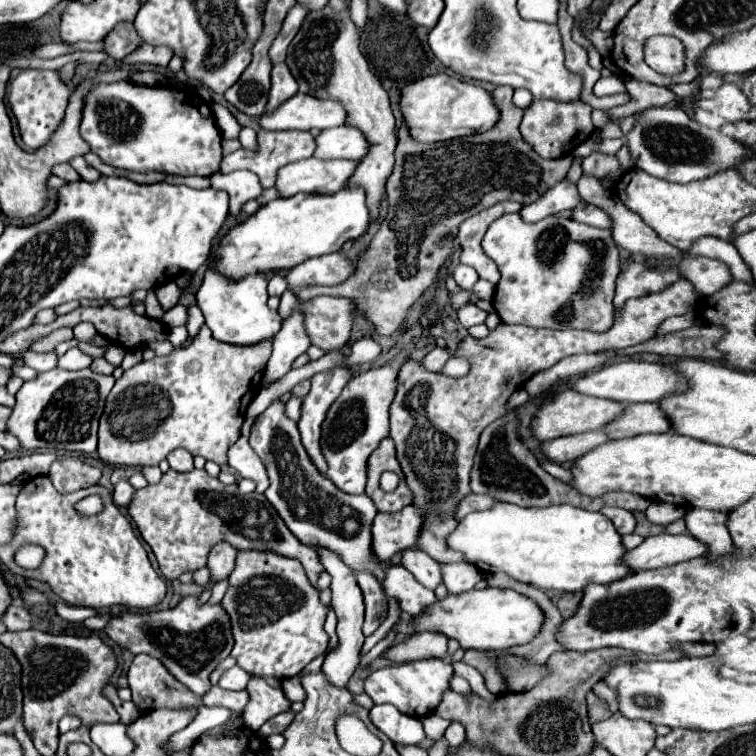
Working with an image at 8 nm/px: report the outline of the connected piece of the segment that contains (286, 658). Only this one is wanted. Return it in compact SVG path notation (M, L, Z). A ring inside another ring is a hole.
M238 552L228 584L222 608L232 624L234 648L230 656L236 658L236 664L242 670L256 676L284 680L298 676L306 664L326 650L326 608L318 600L318 590L308 584L298 560L276 556L272 552ZM306 646L310 648L310 660L298 650Z

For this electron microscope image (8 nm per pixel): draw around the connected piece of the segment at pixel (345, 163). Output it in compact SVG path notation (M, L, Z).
M306 158L278 170L276 192L280 198L294 194L336 194L358 162L352 160L316 160Z

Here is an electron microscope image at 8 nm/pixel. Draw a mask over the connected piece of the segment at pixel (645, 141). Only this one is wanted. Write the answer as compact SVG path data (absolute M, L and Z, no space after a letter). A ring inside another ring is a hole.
M668 106L644 110L640 122L626 136L626 142L636 162L636 168L648 172L650 176L680 184L706 178L726 168L734 168L736 162L740 162L748 154L742 144L718 134L716 130L700 126L684 110Z

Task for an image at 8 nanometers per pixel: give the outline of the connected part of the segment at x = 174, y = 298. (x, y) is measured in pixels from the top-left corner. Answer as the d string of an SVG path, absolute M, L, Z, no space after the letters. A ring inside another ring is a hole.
M168 282L168 284L162 284L160 288L156 288L156 298L160 302L160 306L164 310L170 310L172 306L178 304L178 298L180 298L180 288L176 286L176 282Z

